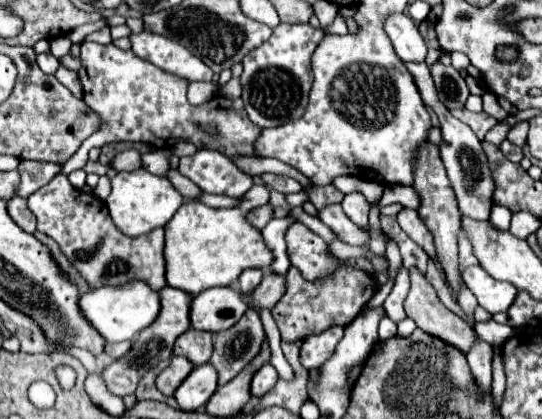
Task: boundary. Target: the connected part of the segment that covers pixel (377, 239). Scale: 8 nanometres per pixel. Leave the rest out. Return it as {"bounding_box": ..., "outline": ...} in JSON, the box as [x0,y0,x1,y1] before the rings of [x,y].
{"bounding_box":[370,201,386,255],"outline":[[[374,201],[370,205],[370,227],[372,227],[372,239],[370,239],[370,249],[374,255],[382,255],[386,251],[386,245],[384,245],[384,235],[382,235],[382,229],[380,229],[380,221],[378,221],[378,201]]]}

